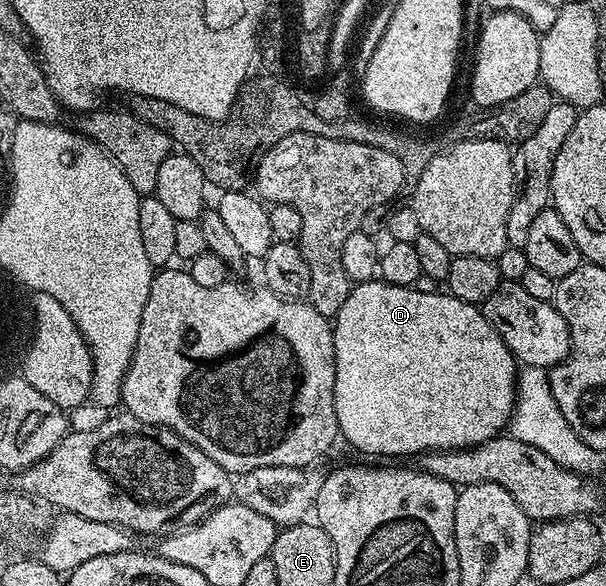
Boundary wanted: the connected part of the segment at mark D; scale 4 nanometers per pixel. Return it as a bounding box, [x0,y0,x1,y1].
[332,280,518,457]

